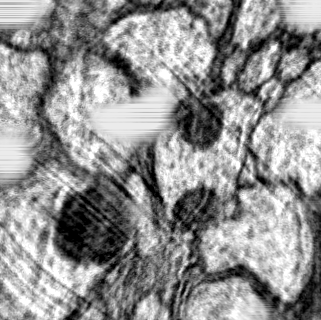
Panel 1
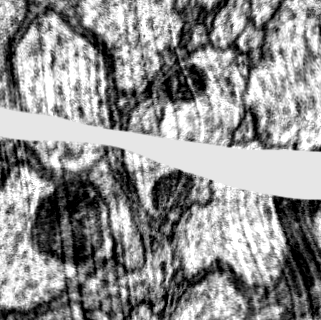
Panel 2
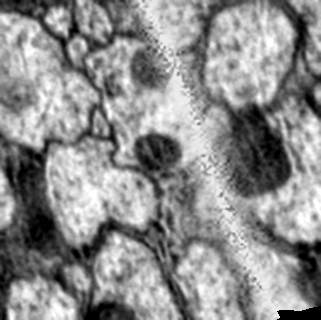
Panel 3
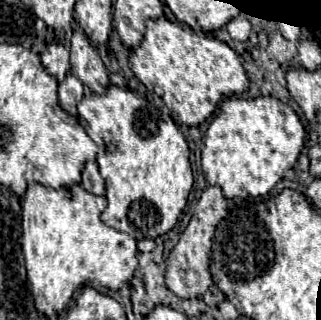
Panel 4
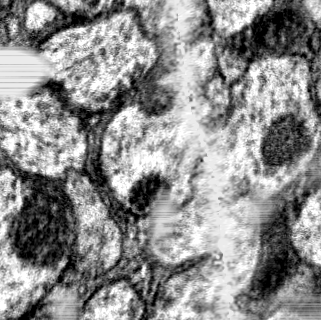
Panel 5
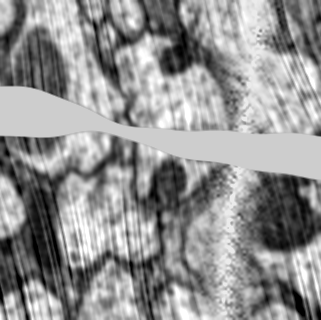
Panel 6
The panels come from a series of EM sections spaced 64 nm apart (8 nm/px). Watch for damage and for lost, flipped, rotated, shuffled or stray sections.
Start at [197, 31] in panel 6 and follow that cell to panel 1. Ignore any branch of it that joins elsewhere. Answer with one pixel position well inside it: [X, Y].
[168, 52]

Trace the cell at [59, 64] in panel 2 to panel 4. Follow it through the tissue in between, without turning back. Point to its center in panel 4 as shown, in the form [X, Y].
[253, 143]

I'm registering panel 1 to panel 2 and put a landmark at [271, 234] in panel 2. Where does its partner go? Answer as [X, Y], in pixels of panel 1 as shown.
[300, 246]

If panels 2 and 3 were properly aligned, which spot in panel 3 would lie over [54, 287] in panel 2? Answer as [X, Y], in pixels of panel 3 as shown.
[267, 220]

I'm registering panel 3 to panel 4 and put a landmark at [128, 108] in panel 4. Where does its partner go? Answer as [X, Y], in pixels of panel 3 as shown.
[130, 53]

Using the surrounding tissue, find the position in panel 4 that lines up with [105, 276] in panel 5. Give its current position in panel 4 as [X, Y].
[178, 303]

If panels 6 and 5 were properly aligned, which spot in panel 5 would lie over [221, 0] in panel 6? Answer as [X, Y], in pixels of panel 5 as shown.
[111, 45]

